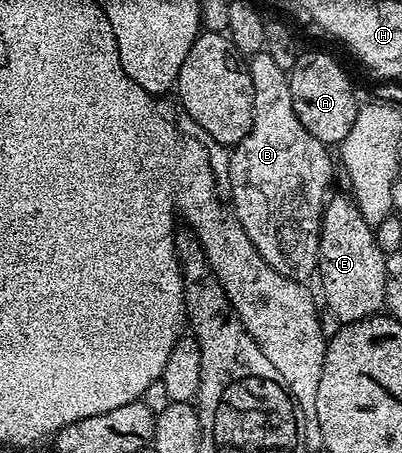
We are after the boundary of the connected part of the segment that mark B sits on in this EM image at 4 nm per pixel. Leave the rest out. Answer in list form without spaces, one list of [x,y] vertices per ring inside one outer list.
[[[265,51],[253,54],[249,58],[248,68],[254,88],[252,131],[248,131],[248,135],[244,135],[244,139],[229,150],[230,197],[234,200],[232,212],[268,267],[290,281],[306,283],[318,271],[318,236],[322,230],[322,212],[326,210],[332,193],[330,184],[334,181],[334,165],[326,154],[329,153],[327,146],[310,134],[296,115],[287,70],[280,68],[272,60],[272,55]]]

